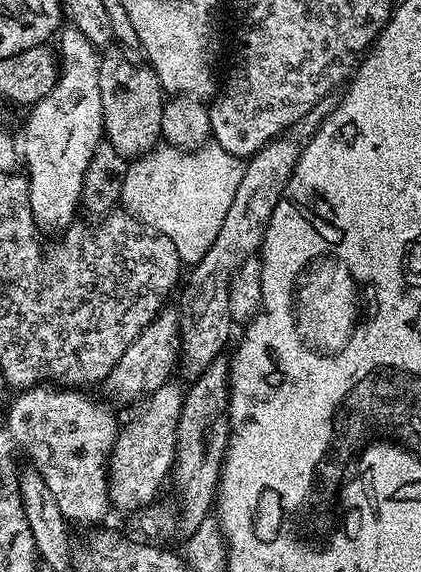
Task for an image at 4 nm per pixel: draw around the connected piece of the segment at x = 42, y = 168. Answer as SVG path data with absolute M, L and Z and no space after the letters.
M66 27L57 34L56 53L60 58L60 72L58 75L58 82L52 87L52 91L48 91L46 97L41 97L37 103L29 110L30 118L26 121L26 134L20 137L20 153L24 158L24 169L28 174L28 192L30 194L30 210L34 216L34 222L38 224L39 230L47 231L46 229L58 229L57 231L64 231L68 226L75 224L77 214L80 209L80 202L82 199L82 188L84 187L84 175L88 171L88 163L92 163L92 151L96 151L96 147L104 140L104 130L102 127L102 104L100 103L100 75L98 74L98 63L100 60L100 53L93 43L81 34L80 30L73 27Z

